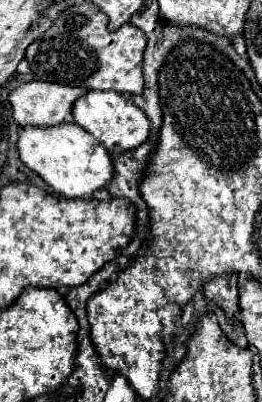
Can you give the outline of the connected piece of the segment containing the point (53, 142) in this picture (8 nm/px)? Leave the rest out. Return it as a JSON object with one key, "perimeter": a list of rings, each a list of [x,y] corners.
{"perimeter":[[[64,123],[54,127],[22,127],[18,153],[28,169],[36,171],[58,195],[68,199],[92,197],[98,189],[104,189],[114,177],[114,165],[108,149],[76,123]]]}

